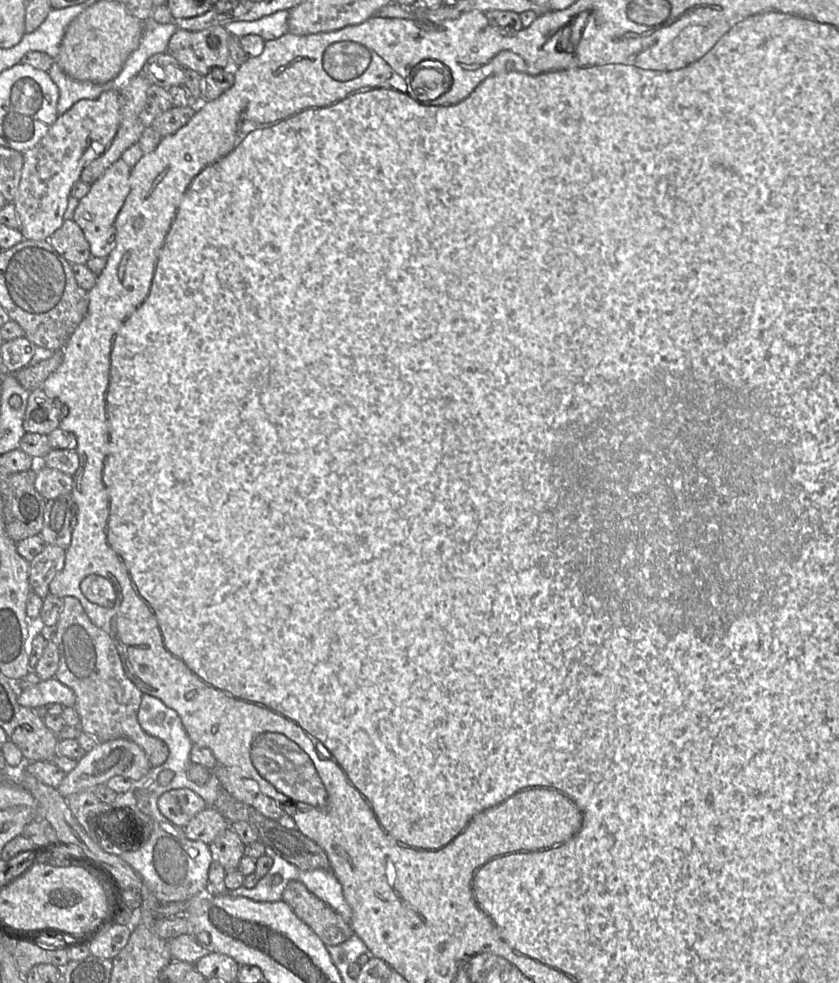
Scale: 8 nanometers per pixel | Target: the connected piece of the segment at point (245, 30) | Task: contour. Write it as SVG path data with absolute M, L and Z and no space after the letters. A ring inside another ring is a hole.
M278 11L262 17L256 21L234 21L224 28L231 36L243 37L246 35L260 36L265 42L280 38L288 32L288 11Z

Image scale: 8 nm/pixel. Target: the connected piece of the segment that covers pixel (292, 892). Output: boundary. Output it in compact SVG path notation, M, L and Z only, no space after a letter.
M300 881L288 882L282 893L282 901L290 906L326 946L339 945L354 934L350 924L340 914L311 893Z

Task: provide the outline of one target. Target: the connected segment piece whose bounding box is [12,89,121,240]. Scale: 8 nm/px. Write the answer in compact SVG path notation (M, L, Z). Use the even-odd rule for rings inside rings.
M111 89L96 99L85 99L75 103L68 111L58 116L46 135L31 149L23 153L23 168L18 193L12 202L20 221L24 239L48 240L64 222L73 185L81 180L83 169L100 157L114 140L121 123L119 91Z

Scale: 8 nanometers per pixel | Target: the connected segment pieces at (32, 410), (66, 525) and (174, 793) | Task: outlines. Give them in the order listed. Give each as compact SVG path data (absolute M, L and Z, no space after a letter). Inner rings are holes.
M37 389L29 394L23 427L26 433L48 435L59 428L61 420L68 414L67 406L49 398L42 389ZM58 407L61 408L61 414Z
M71 494L59 496L47 501L40 536L46 545L67 550L71 544L74 523L75 505Z
M187 788L170 790L163 793L158 799L159 811L171 822L182 828L206 807L203 798Z

